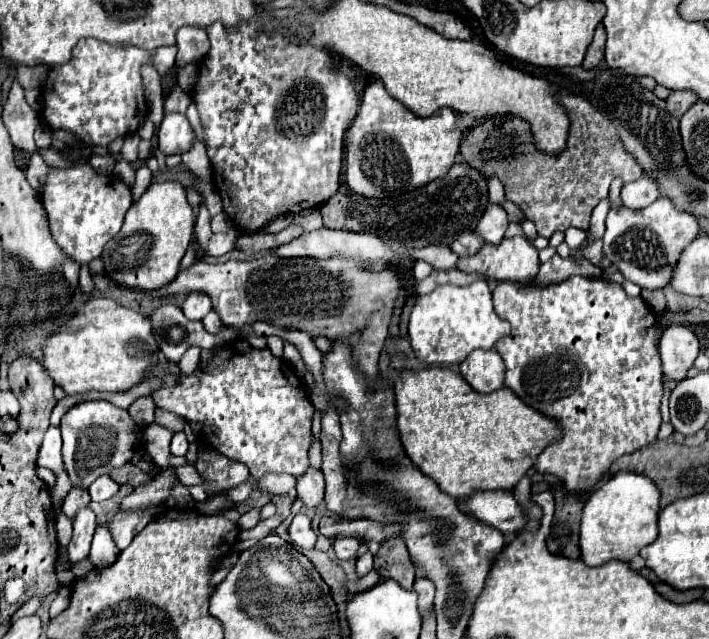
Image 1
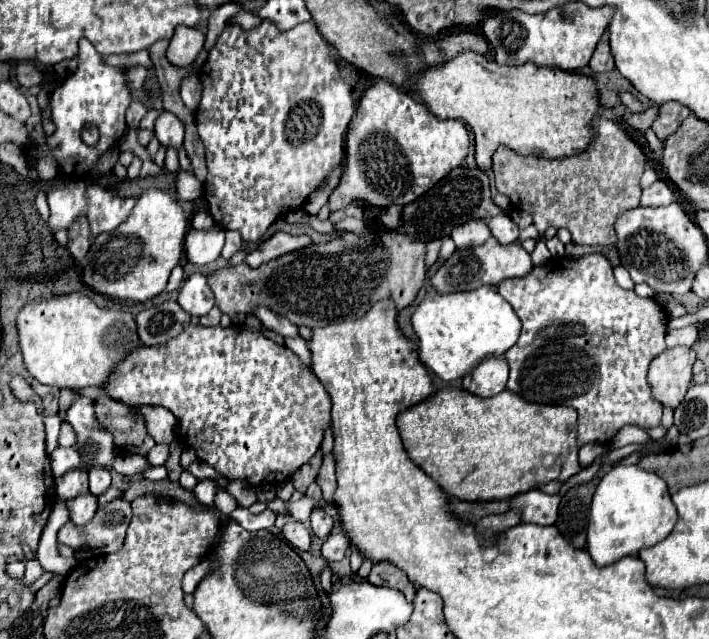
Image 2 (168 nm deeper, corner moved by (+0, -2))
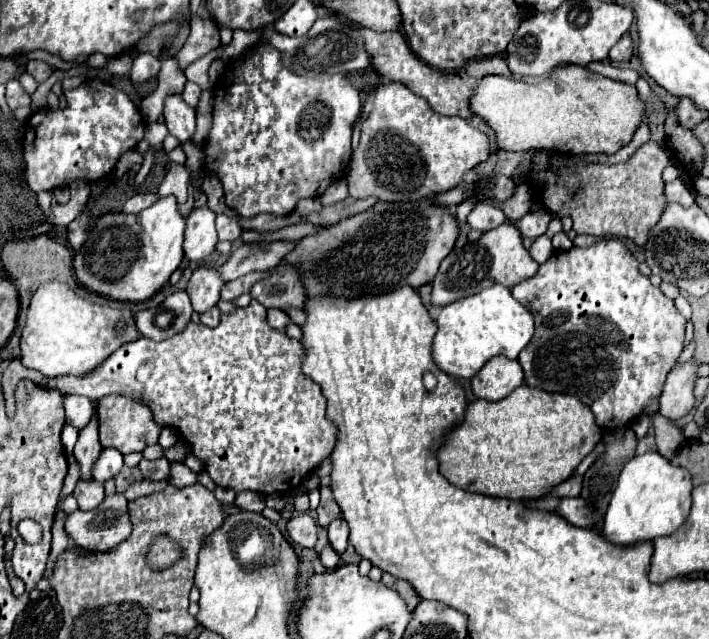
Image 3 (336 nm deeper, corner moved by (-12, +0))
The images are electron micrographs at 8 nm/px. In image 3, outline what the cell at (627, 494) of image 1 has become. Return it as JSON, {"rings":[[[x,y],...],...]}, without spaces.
{"rings":[[[656,450],[634,456],[622,468],[622,472],[618,476],[618,486],[612,494],[612,500],[610,500],[606,516],[604,516],[604,538],[618,546],[630,546],[640,540],[654,540],[658,536],[672,534],[674,530],[678,530],[684,524],[684,520],[690,514],[690,492],[692,492],[692,480],[690,480],[690,472],[686,468],[672,466]]]}

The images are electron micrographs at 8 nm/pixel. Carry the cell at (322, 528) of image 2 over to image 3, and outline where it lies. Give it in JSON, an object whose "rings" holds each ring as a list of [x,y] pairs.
{"rings":[[[336,518],[330,528],[328,528],[328,538],[330,538],[330,546],[338,552],[344,554],[348,548],[348,524],[344,522],[344,518]]]}

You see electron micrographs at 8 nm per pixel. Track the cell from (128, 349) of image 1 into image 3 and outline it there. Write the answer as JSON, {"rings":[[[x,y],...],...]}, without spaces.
{"rings":[[[46,282],[32,296],[26,326],[20,336],[20,360],[26,368],[38,370],[48,378],[64,374],[82,376],[138,336],[130,310],[98,306],[78,296],[64,282]]]}

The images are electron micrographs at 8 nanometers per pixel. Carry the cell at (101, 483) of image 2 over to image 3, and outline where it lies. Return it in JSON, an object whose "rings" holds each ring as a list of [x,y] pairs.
{"rings":[[[104,448],[100,452],[100,458],[96,460],[96,466],[92,466],[92,478],[98,482],[106,482],[108,478],[114,478],[122,466],[122,454],[118,450]]]}

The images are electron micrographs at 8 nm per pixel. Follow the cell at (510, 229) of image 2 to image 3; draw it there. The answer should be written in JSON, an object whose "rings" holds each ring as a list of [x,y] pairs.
{"rings":[[[540,208],[538,212],[530,212],[530,214],[526,214],[522,220],[516,222],[516,226],[518,226],[518,230],[520,230],[522,236],[538,238],[538,236],[546,234],[550,220],[552,220],[552,216],[548,214],[548,210]]]}

